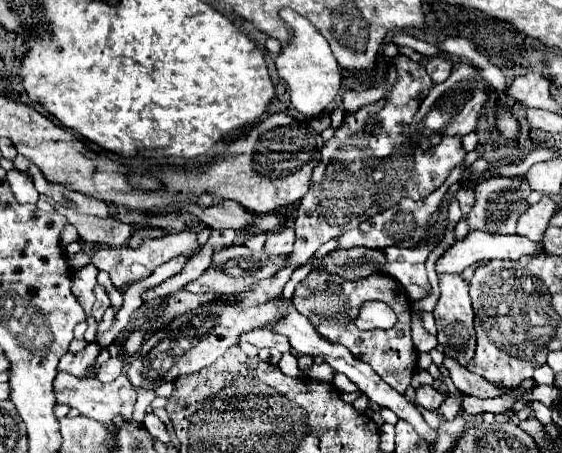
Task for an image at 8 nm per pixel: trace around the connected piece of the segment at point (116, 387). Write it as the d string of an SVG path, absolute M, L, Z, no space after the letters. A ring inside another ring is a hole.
M58 372L56 380L54 380L54 392L56 392L58 404L68 404L70 408L76 408L82 416L104 422L106 426L114 426L118 416L122 420L130 420L134 402L136 402L136 390L132 388L130 380L124 374L110 384L102 384L96 378L76 378L68 372Z

